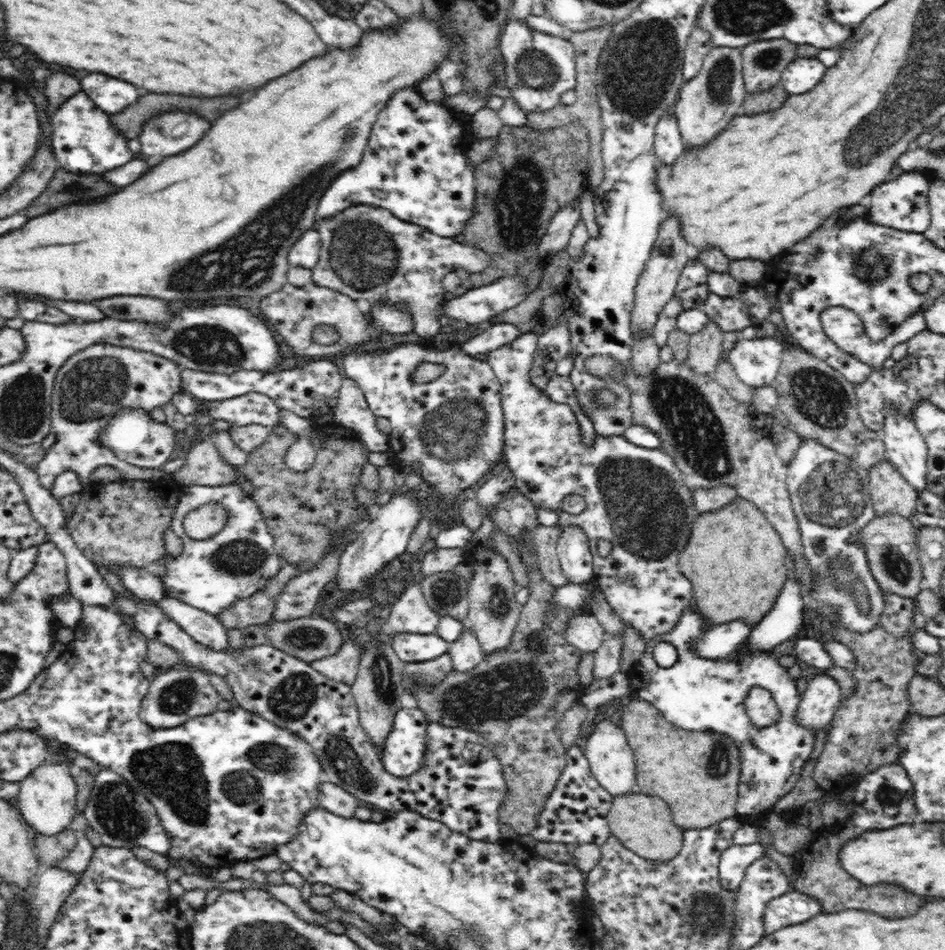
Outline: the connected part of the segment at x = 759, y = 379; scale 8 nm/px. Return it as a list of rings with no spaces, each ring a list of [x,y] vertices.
[[[774,338],[738,341],[727,354],[738,378],[754,388],[768,386],[775,379],[782,358],[782,344]]]

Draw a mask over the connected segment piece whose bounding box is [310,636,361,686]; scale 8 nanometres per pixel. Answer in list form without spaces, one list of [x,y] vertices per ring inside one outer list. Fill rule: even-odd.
[[[344,636],[343,643],[332,656],[310,662],[310,665],[332,680],[352,686],[357,677],[360,650],[360,646],[352,638]]]

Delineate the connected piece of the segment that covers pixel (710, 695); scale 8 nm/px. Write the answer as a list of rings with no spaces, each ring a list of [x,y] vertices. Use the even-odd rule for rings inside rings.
[[[692,606],[686,609],[688,612],[681,612],[680,618],[672,630],[666,632],[666,636],[657,635],[656,638],[646,642],[641,659],[631,667],[626,675],[634,694],[642,701],[653,705],[658,712],[662,712],[666,716],[666,721],[674,724],[674,727],[681,730],[712,730],[712,732],[728,736],[736,746],[740,746],[740,762],[744,766],[740,772],[736,810],[740,819],[750,823],[758,816],[762,816],[764,811],[768,811],[780,798],[790,794],[790,790],[794,790],[802,774],[803,766],[814,751],[817,733],[798,725],[797,710],[801,704],[801,696],[796,689],[796,680],[788,674],[788,668],[776,663],[777,652],[754,651],[749,655],[729,656],[722,659],[700,656],[692,649],[692,644],[702,632],[710,628],[710,624],[700,614],[694,614]],[[660,642],[668,642],[677,650],[678,658],[674,665],[662,667],[654,661],[652,650]],[[756,685],[771,692],[780,711],[780,718],[774,724],[764,728],[754,724],[745,710],[746,693],[751,686]]]

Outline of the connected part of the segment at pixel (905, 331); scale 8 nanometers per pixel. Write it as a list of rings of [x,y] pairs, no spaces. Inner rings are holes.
[[[830,307],[820,316],[824,332],[836,343],[836,346],[841,347],[842,351],[854,357],[855,360],[864,364],[871,369],[872,372],[880,372],[884,369],[884,363],[891,358],[892,348],[896,348],[898,344],[906,342],[911,336],[917,332],[926,329],[923,319],[923,313],[918,312],[912,318],[908,318],[902,326],[896,328],[890,336],[874,342],[865,331],[865,325],[861,322],[860,317],[850,309],[844,307]]]

